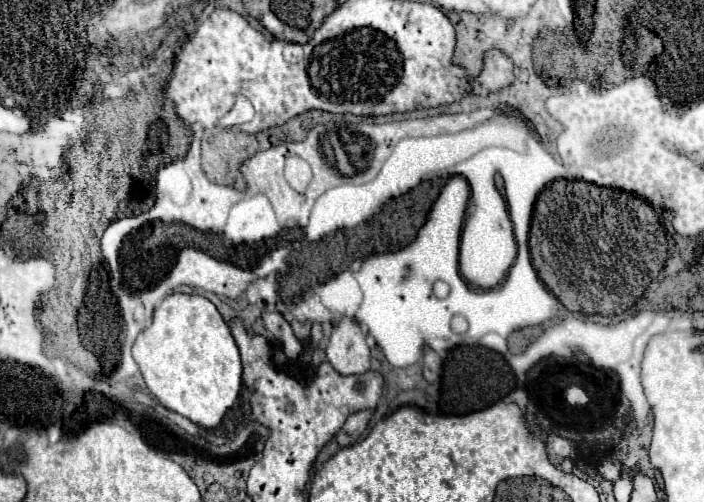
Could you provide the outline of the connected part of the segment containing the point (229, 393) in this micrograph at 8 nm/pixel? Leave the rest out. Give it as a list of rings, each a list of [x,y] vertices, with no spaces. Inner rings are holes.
[[[174,293],[168,295],[154,311],[152,325],[146,327],[134,341],[132,355],[140,367],[146,387],[150,393],[168,409],[188,417],[200,427],[218,427],[224,413],[234,407],[240,385],[242,385],[242,361],[238,345],[214,307],[214,303],[202,295],[188,295],[188,293]]]

